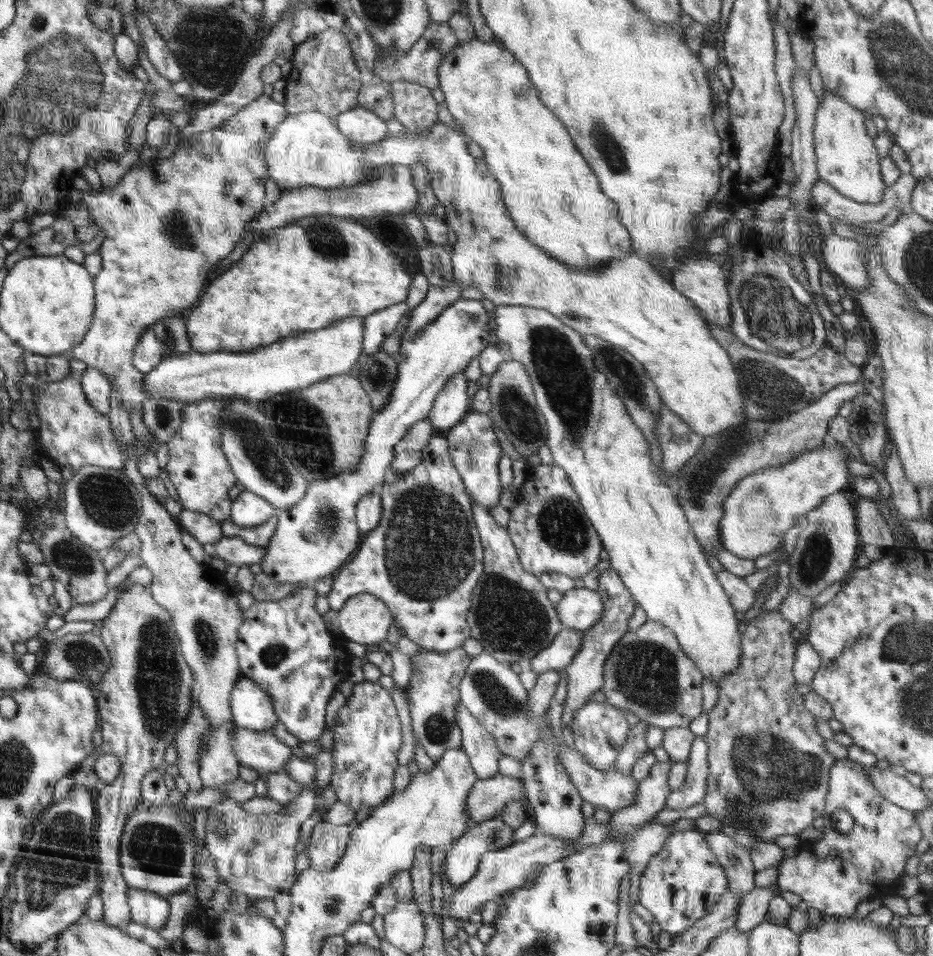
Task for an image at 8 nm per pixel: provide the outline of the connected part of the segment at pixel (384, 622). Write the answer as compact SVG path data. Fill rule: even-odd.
M372 594L349 598L335 620L341 637L358 644L379 644L386 638L394 622L386 603Z

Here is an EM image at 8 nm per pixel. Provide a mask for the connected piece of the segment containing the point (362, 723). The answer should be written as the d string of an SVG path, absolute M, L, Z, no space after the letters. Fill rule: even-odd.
M363 681L353 686L352 695L347 703L336 713L334 720L335 737L333 754L334 768L330 785L334 787L337 801L349 804L355 812L376 807L384 802L394 792L393 778L398 761L396 756L400 752L403 736L401 733L401 720L398 717L396 706L391 695L378 681Z

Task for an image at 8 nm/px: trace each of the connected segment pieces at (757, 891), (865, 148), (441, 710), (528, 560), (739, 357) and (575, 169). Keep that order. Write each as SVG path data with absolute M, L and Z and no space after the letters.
M775 881L766 887L754 887L743 896L743 901L738 908L734 928L738 932L749 934L758 924L767 919L768 903L775 897L779 890L779 884Z
M824 91L819 100L813 128L814 150L819 179L833 186L842 196L856 202L876 204L882 200L887 185L881 175L878 151L866 133L862 111L855 109L832 92Z
M462 647L448 652L420 649L418 655L410 656L412 675L405 689L410 700L409 718L416 740L422 744L433 761L438 761L447 750L461 746L461 730L456 722L456 706L460 703L458 687L470 664L471 656Z
M555 463L529 468L528 480L520 488L520 500L509 512L507 533L516 547L523 570L529 574L539 578L542 573L551 571L563 573L572 579L582 578L601 562L600 554L602 554L603 546L599 534L586 516L566 472Z
M819 295L813 296L819 315L826 325L825 341L820 350L810 358L800 360L791 356L783 357L756 350L744 344L731 330L712 325L708 320L711 335L728 353L739 380L739 391L743 396L743 410L748 420L773 421L806 408L808 403L818 400L839 384L858 382L862 377L862 368L852 364L844 357L844 333L838 316L830 310L830 303Z
M477 38L465 43L460 42L458 46L455 46L443 56L437 68L437 74L438 81L440 81L440 90L444 93L443 102L446 108L459 124L461 130L484 150L482 159L489 168L491 178L500 183L502 202L509 212L508 215L512 217L516 230L520 231L530 242L537 244L543 251L546 251L546 254L575 269L597 269L605 265L609 260L624 258L632 252L631 236L628 230L619 222L616 204L602 192L594 171L590 168L582 153L576 148L566 127L549 108L546 108L546 105L542 104L536 88L529 80L528 71L506 47L502 46L498 41L487 43Z

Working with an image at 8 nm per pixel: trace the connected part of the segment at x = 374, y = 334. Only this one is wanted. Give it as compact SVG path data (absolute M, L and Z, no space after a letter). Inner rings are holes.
M402 301L363 317L364 354L367 355L382 350L380 344L382 344L382 342L396 330L398 322L404 318L404 313L407 310L408 304L406 301Z

